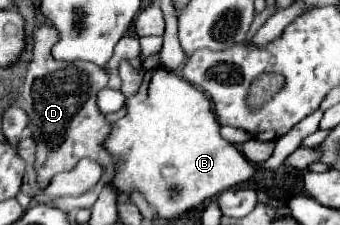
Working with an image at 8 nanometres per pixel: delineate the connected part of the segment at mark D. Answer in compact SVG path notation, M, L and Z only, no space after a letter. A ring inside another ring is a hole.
M38 26L32 34L34 48L28 64L28 74L24 78L22 96L26 102L28 124L32 128L32 136L36 140L36 164L34 164L34 192L40 192L50 184L54 174L70 172L82 158L90 158L104 168L104 176L98 180L94 188L84 192L82 196L58 198L54 204L58 208L72 208L72 200L82 200L82 208L90 208L100 190L112 180L114 166L108 152L102 148L102 140L108 136L110 124L104 122L104 114L96 106L96 92L106 86L106 72L90 62L56 62L50 56L52 46L56 44L56 28Z

